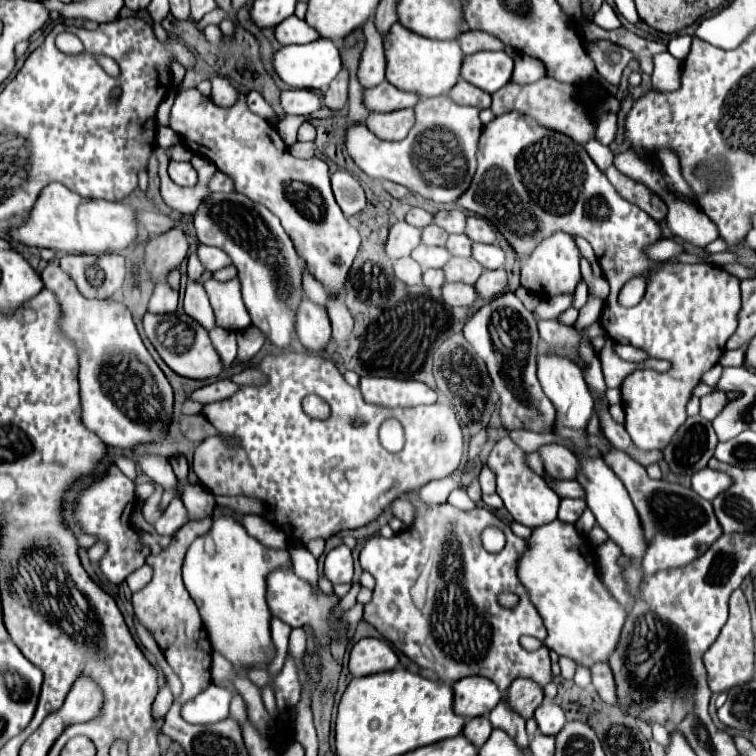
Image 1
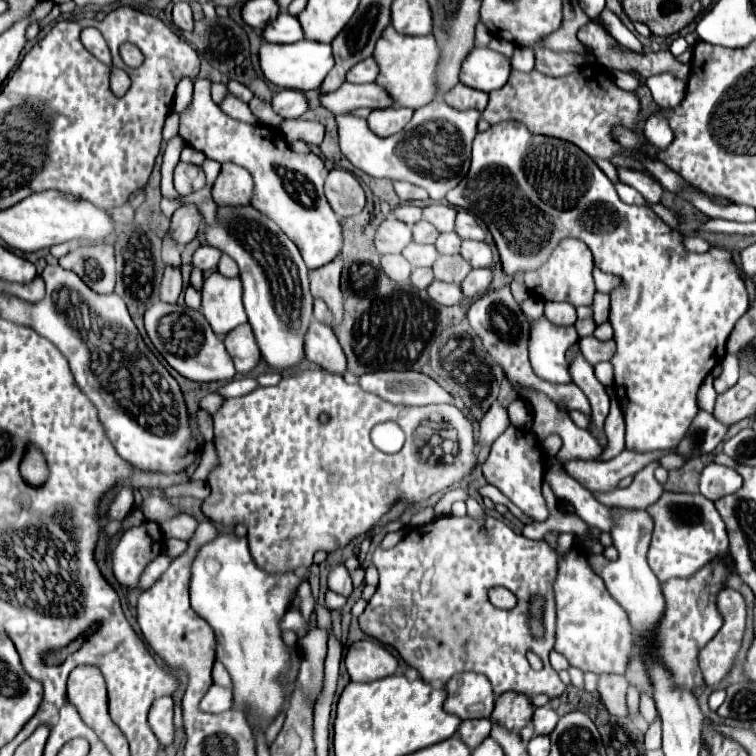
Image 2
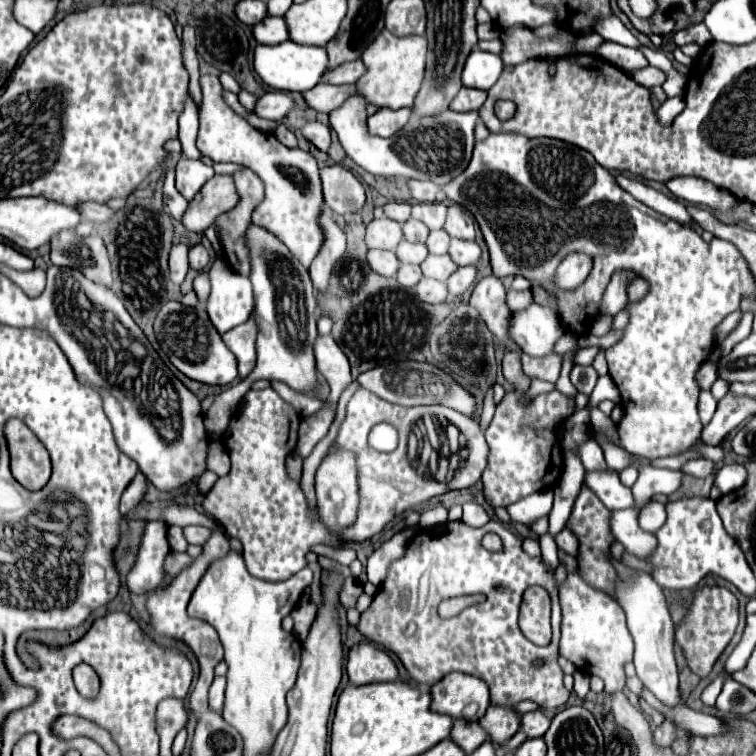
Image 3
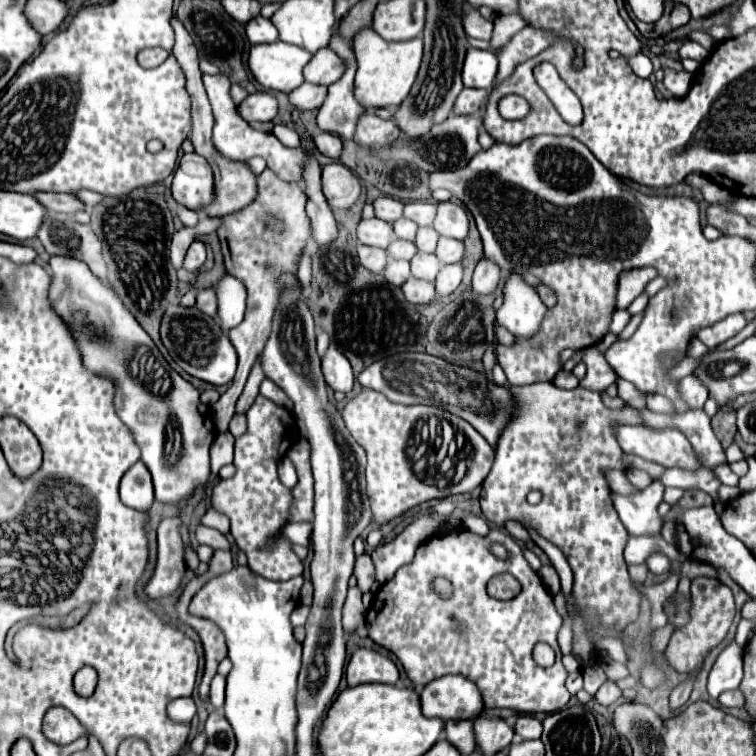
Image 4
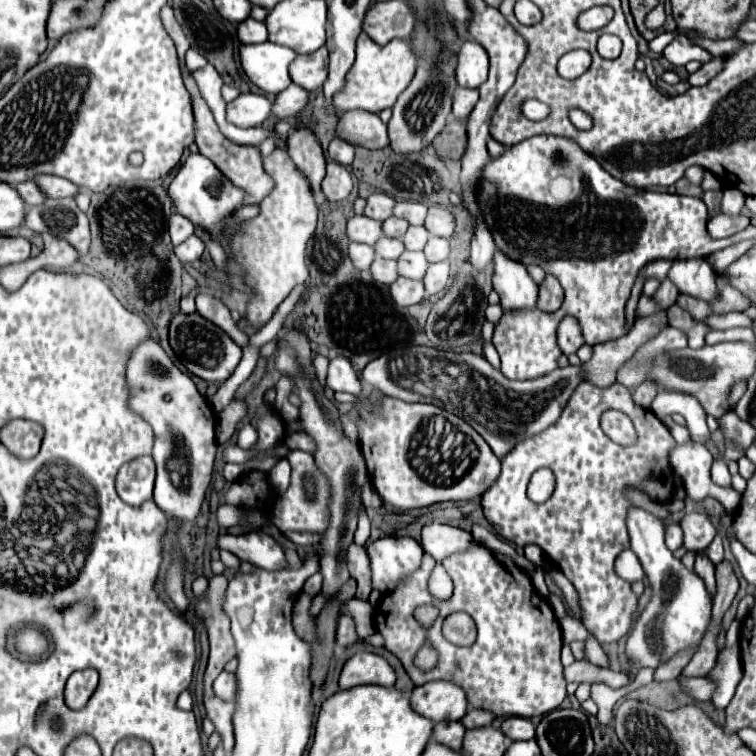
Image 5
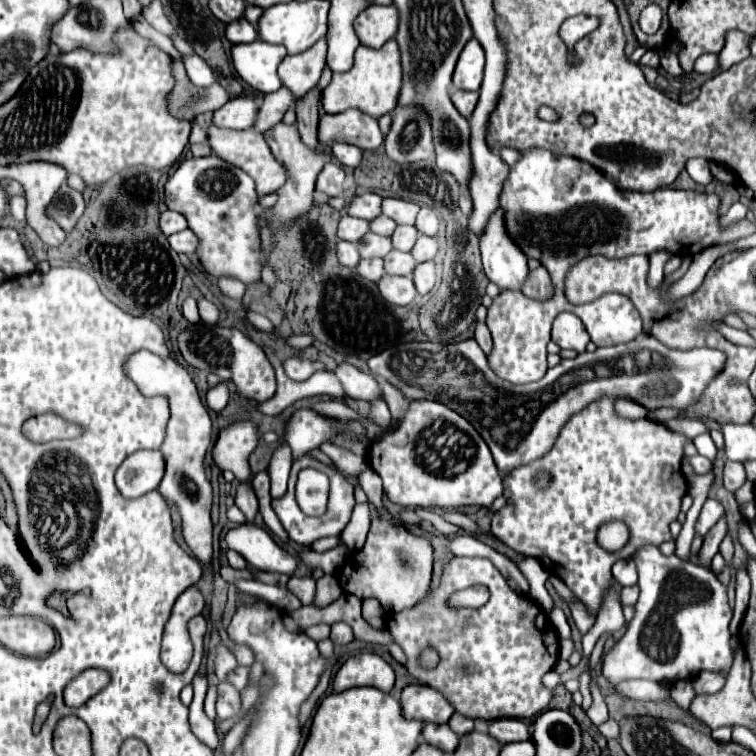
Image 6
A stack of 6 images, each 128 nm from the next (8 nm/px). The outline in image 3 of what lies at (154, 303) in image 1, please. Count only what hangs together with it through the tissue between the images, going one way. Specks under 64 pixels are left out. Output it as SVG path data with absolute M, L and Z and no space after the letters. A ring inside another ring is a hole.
M184 242L174 244L170 250L170 278L174 284L182 284L188 272L188 246Z

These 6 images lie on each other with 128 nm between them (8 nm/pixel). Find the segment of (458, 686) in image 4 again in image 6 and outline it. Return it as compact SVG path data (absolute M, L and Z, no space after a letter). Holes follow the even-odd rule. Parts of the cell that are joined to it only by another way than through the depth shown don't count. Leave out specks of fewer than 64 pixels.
M410 684L400 696L402 714L408 720L422 720L434 724L446 724L454 714L452 704L434 688L422 684Z

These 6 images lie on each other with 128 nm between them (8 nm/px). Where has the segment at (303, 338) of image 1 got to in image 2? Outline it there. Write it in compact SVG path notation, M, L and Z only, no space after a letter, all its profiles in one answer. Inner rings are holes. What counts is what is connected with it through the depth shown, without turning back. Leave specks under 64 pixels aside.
M314 320L308 328L308 336L304 342L306 342L306 358L310 362L318 364L322 370L330 374L344 376L346 356L330 326L324 326Z

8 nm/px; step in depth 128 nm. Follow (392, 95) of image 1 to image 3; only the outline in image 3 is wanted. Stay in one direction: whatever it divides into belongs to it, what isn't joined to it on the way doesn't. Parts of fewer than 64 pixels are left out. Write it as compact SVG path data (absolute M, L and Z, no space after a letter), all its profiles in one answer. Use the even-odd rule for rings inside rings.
M318 82L316 88L310 88L308 92L302 92L308 106L312 106L316 112L330 112L332 108L340 106L344 98L356 92L356 86L332 86L326 82Z

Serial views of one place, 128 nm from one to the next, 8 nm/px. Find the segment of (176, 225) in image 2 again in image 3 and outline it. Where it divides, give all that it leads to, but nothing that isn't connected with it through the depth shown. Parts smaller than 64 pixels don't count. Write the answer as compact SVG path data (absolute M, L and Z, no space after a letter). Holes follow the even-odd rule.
M216 174L188 204L182 224L192 232L204 232L220 214L232 210L238 200L240 196L236 192L234 178L228 174Z

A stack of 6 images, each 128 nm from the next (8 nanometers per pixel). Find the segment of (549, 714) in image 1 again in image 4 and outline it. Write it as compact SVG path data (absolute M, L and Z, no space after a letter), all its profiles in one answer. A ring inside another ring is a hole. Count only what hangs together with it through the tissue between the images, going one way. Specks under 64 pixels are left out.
M522 714L514 724L514 732L522 736L522 740L536 740L542 734L542 722L536 716Z

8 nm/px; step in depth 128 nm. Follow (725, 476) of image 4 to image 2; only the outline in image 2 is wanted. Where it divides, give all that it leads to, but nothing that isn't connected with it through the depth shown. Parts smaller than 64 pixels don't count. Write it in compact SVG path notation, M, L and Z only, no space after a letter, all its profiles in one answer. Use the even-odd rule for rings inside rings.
M668 454L668 456L664 456L662 460L660 460L660 464L666 468L666 470L678 470L678 468L682 468L684 466L684 458L680 458L678 454Z

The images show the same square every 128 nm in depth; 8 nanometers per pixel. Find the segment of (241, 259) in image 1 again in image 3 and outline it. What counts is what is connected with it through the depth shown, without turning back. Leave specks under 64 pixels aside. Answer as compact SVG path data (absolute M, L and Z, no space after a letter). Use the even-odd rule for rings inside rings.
M250 226L248 228L248 246L252 248L252 272L250 280L254 286L254 308L256 308L256 322L258 322L258 362L252 374L240 380L230 390L216 396L210 410L204 416L206 430L212 438L220 438L234 416L242 396L250 390L252 382L256 380L278 380L290 386L294 392L310 394L318 386L316 378L316 360L314 360L314 340L316 332L316 296L308 276L308 270L290 256L288 248L276 240L268 230Z

